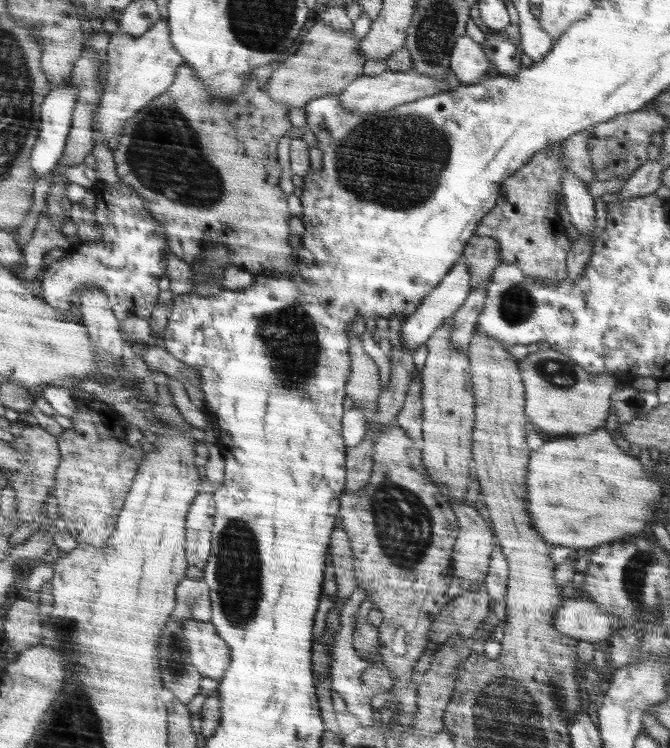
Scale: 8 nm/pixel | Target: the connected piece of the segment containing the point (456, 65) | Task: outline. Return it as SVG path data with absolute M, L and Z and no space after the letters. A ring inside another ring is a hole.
M468 35L455 42L451 53L451 68L462 85L479 82L479 78L488 70L493 69L483 48Z

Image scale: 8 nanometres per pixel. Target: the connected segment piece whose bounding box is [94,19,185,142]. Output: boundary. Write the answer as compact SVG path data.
M160 19L142 36L135 37L118 30L113 33L107 48L107 63L107 87L94 113L94 142L95 139L108 142L113 136L121 136L129 118L169 89L185 60L175 50L167 20Z

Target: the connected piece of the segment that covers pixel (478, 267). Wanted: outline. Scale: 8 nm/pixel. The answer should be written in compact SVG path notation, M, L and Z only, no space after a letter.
M474 236L467 242L463 257L470 271L471 290L488 282L499 265L499 244L495 238Z

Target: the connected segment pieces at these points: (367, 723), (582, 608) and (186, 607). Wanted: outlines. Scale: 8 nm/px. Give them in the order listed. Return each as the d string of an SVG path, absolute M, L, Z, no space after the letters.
M357 586L356 591L352 593L346 604L342 606L340 612L341 626L338 630L338 638L336 644L331 650L331 688L335 690L342 700L344 700L347 708L355 714L359 726L370 728L373 725L371 698L367 697L362 691L361 675L367 670L370 664L358 656L356 649L353 647L353 626L355 626L355 614L359 609L360 604L365 599L366 591L362 586Z
M583 597L567 599L554 621L559 631L570 638L595 644L606 640L621 625L594 601Z
M185 578L175 590L178 604L172 613L174 619L192 619L208 622L211 617L209 586L204 579Z

